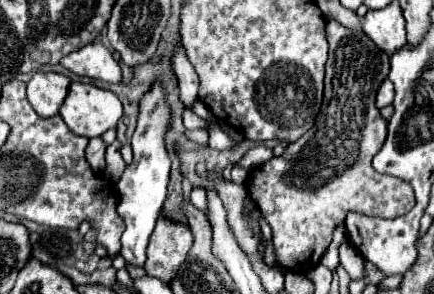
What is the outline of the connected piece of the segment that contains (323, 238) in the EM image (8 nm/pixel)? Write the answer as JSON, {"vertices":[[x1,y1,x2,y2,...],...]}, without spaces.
{"vertices":[[326,17,326,33,330,43,328,63,326,63,326,81,324,81,324,101,316,123,306,135,298,141,290,143,280,157,272,157,270,161,258,165,252,170,252,183,246,183,247,192,256,207,260,207,264,219,272,227,272,241,276,249,276,257,282,267,288,271,312,271,328,245,332,243,334,229,344,223,350,211,370,215,370,217,400,217,406,215,414,207,414,191,412,187,390,175,382,175,374,171,370,159,378,153,386,139,386,121,380,117,380,111,374,105,376,91,382,81,388,77,390,61,388,55,378,49,362,31,352,31,340,25,336,19]]}

